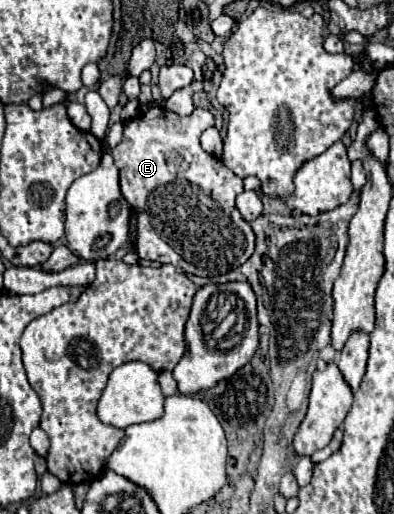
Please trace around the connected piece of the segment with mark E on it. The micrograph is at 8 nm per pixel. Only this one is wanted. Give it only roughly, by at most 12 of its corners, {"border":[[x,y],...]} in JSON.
{"border":[[161,105],[111,151],[139,257],[215,277],[255,233],[215,119]]}

